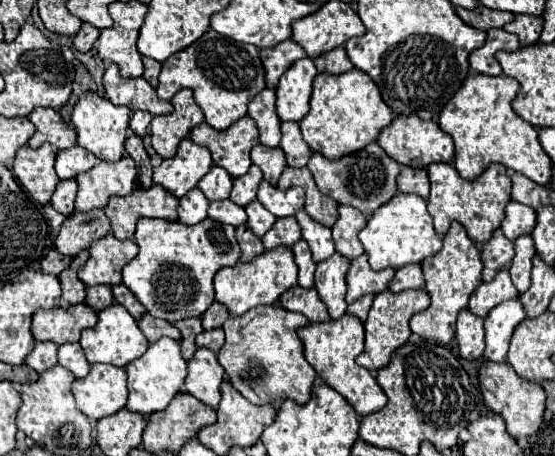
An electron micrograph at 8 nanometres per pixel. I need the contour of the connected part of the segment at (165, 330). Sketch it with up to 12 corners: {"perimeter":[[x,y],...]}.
{"perimeter":[[149,314],[139,328],[149,342],[163,336],[181,342],[181,332],[173,324],[155,320]]}

